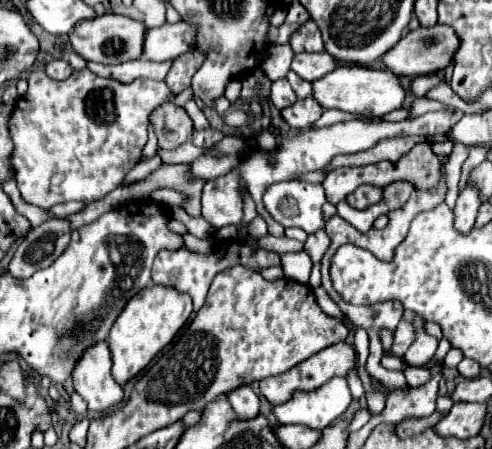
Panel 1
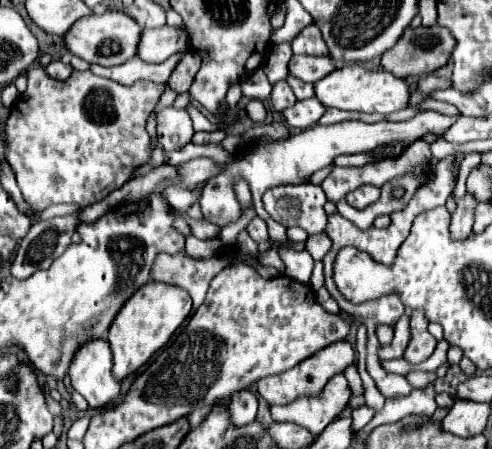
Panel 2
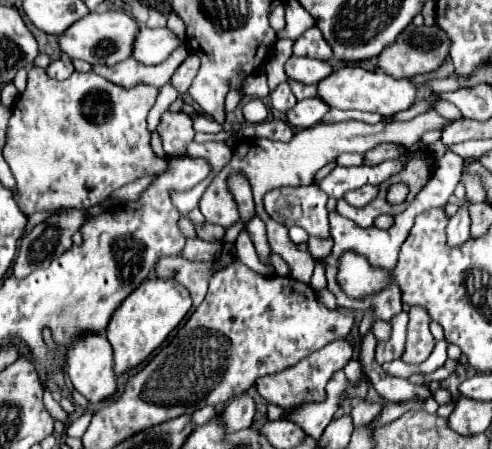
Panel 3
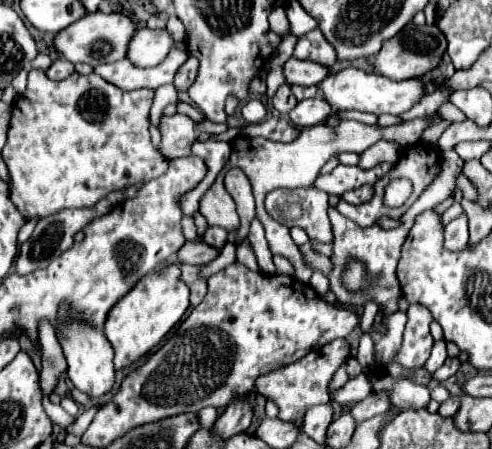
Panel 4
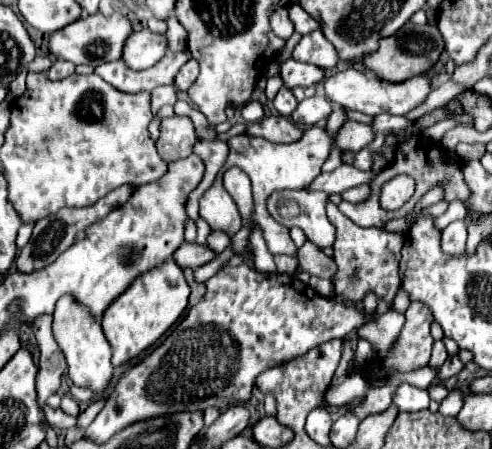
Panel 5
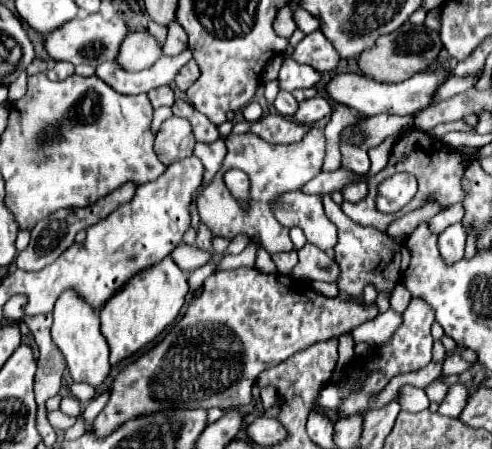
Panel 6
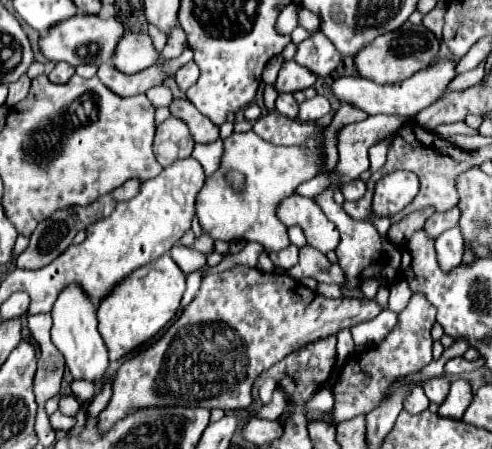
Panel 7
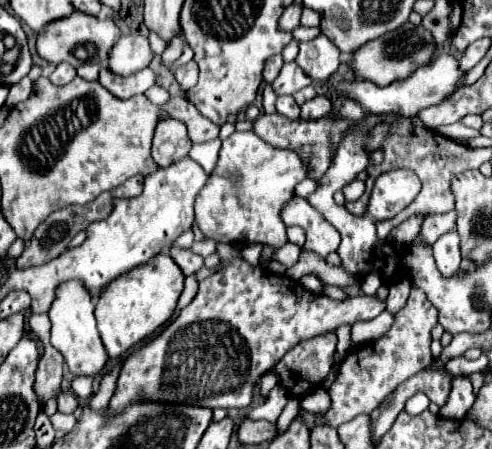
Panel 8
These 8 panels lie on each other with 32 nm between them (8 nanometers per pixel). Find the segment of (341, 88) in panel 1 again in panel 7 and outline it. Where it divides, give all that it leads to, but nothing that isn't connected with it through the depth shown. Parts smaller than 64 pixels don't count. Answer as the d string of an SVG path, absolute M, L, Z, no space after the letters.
M438 60L430 68L424 68L424 70L416 72L412 78L396 82L396 84L376 84L376 82L372 82L368 78L360 78L360 76L340 76L332 82L332 94L340 102L348 102L348 104L364 110L366 114L398 114L398 116L414 118L420 110L424 110L426 106L434 104L440 98L440 94L444 92L444 88L448 86L448 82L454 76L456 76L454 62Z

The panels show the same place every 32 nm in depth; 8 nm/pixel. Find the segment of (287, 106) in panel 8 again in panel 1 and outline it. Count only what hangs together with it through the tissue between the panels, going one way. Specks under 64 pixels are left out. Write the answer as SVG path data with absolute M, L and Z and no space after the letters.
M286 78L272 82L272 88L270 88L270 100L272 100L272 104L274 104L278 110L282 110L284 106L296 102L296 94L292 92L292 86L288 84Z

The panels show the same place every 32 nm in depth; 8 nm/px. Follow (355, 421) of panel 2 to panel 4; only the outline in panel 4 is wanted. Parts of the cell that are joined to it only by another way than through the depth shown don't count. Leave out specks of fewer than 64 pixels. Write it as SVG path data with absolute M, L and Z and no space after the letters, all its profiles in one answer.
M374 392L374 396L368 396L366 400L358 402L358 404L352 408L352 416L356 418L356 422L364 422L364 420L368 420L368 418L374 418L374 416L378 416L378 414L384 414L388 404L390 404L388 394L384 394L384 392Z

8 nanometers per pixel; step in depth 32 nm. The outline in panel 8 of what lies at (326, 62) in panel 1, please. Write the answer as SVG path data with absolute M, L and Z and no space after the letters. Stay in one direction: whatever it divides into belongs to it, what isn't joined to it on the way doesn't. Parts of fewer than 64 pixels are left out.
M286 62L278 78L274 80L272 88L278 96L282 96L282 94L294 94L310 84L312 84L312 78L296 62Z

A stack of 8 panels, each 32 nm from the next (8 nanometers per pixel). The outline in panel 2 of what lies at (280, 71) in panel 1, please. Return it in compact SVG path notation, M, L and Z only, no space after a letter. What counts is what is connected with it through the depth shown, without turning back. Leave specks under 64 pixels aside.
M290 42L274 44L274 46L268 48L268 56L266 56L264 64L262 64L262 70L266 72L270 84L276 84L278 80L286 80L290 58L292 58Z

